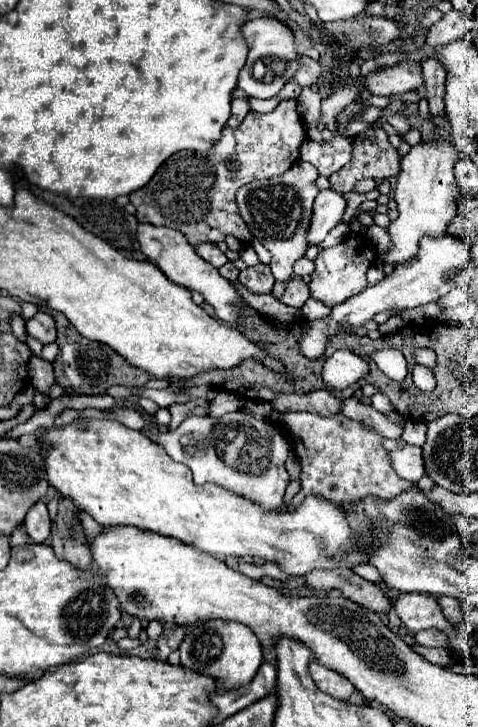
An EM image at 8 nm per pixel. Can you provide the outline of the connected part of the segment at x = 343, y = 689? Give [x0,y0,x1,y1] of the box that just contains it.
[310,659,354,701]

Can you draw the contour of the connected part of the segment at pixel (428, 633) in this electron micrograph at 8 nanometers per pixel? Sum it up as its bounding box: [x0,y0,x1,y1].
[414,629,448,649]

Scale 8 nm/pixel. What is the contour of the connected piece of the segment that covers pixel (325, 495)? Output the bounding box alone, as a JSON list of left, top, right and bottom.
[284,411,414,503]

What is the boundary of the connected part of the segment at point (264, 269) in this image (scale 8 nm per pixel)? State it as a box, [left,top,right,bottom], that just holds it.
[238,263,274,293]

